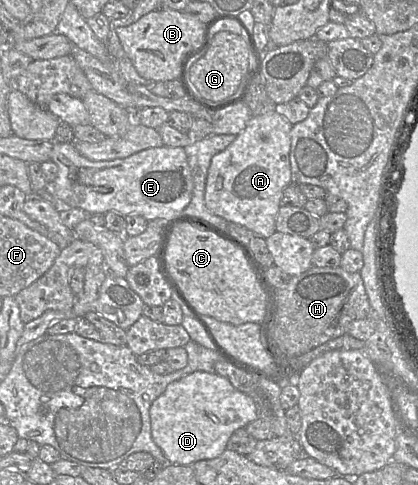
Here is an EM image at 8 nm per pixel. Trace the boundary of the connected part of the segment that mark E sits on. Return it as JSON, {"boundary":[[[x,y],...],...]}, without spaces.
{"boundary":[[[53,143],[51,161],[58,167],[58,175],[50,184],[50,193],[62,204],[77,207],[88,214],[117,212],[123,216],[140,215],[148,221],[170,219],[183,214],[191,201],[193,177],[188,158],[182,147],[154,147],[137,152],[127,158],[91,161],[77,151],[74,143]]]}

